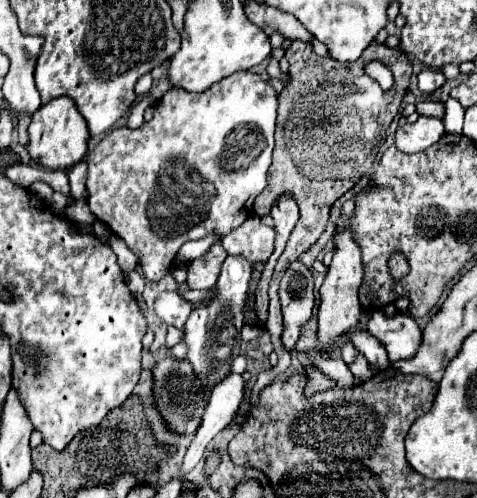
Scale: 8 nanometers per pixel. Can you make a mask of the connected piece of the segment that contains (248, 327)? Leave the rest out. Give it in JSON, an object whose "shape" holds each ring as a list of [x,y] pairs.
{"shape":[[[245,323],[241,329],[240,335],[244,341],[253,342],[264,330],[265,329],[259,328],[255,325]]]}

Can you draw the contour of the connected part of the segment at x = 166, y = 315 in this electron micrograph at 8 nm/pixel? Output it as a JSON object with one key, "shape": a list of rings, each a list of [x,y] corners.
{"shape":[[[162,292],[156,300],[156,314],[168,324],[184,332],[186,316],[190,314],[190,304],[176,292]]]}

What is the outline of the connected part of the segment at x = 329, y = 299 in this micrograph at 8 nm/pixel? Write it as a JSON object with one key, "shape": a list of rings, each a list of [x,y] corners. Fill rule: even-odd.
{"shape":[[[346,224],[342,232],[336,232],[336,254],[328,266],[326,280],[320,288],[320,312],[318,312],[318,344],[332,342],[338,334],[344,334],[348,328],[356,326],[362,308],[360,308],[360,284],[362,284],[362,258],[360,258],[360,248],[352,240],[352,232]]]}

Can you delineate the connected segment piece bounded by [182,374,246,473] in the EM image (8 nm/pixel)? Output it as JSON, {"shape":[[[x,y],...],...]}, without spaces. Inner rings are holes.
{"shape":[[[228,374],[224,380],[220,380],[214,386],[206,414],[204,414],[204,420],[202,420],[202,426],[198,428],[198,432],[196,432],[196,436],[194,436],[186,456],[184,456],[182,473],[192,470],[200,462],[208,442],[220,430],[224,430],[226,422],[232,422],[232,418],[236,416],[236,410],[242,402],[244,384],[246,382],[240,374]]]}

